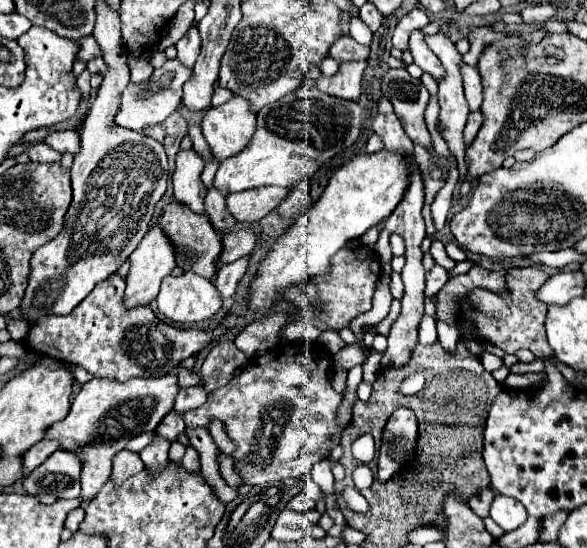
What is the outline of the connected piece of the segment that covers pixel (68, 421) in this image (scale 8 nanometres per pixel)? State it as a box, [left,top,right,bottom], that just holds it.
[43,374,179,502]

